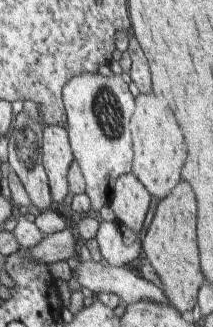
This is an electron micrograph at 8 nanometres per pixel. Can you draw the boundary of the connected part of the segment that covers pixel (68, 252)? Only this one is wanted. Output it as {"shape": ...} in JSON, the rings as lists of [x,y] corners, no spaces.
{"shape":[[[71,228],[53,234],[46,234],[45,238],[29,248],[29,255],[37,263],[55,263],[55,261],[67,261],[78,256],[77,242]]]}

